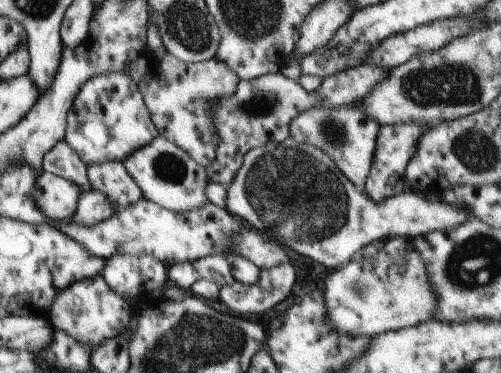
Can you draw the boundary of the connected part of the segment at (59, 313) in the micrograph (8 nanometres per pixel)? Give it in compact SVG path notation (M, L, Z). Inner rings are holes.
M96 277L80 282L72 282L68 288L59 292L55 297L54 303L48 311L48 320L54 330L66 332L74 341L80 342L88 350L101 346L107 339L118 336L129 325L133 308L124 298L114 293L103 280Z

